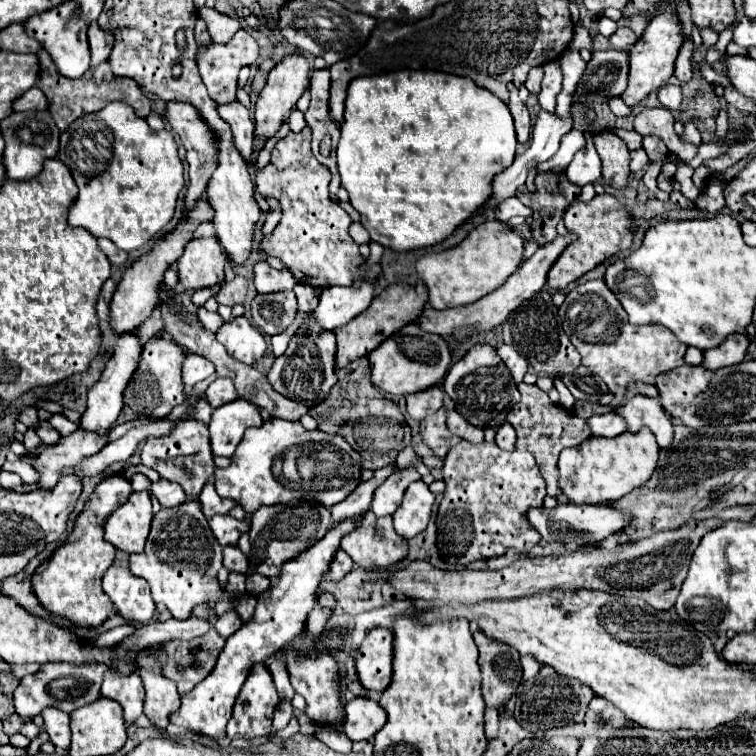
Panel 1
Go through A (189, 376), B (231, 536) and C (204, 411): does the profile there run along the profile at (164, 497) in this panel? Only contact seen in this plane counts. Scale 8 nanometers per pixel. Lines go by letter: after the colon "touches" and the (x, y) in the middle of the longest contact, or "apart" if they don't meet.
A: apart
B: apart
C: apart

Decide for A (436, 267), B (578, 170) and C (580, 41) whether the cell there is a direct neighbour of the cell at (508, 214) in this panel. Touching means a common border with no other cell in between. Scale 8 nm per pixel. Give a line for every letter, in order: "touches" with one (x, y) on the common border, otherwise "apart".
A: touches (502, 221)
B: apart
C: apart

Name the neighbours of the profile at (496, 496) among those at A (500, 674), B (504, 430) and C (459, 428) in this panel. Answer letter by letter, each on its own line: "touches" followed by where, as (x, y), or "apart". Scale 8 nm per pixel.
A: apart
B: touches (503, 448)
C: touches (472, 442)

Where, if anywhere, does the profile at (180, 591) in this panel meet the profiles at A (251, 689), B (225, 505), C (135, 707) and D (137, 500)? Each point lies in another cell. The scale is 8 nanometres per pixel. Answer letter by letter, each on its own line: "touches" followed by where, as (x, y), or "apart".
A: apart
B: touches (201, 508)
C: apart
D: touches (146, 538)

